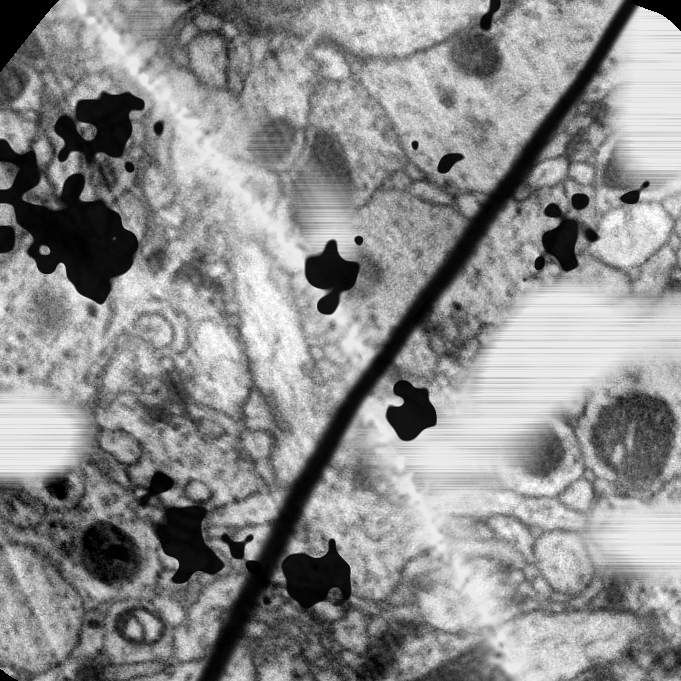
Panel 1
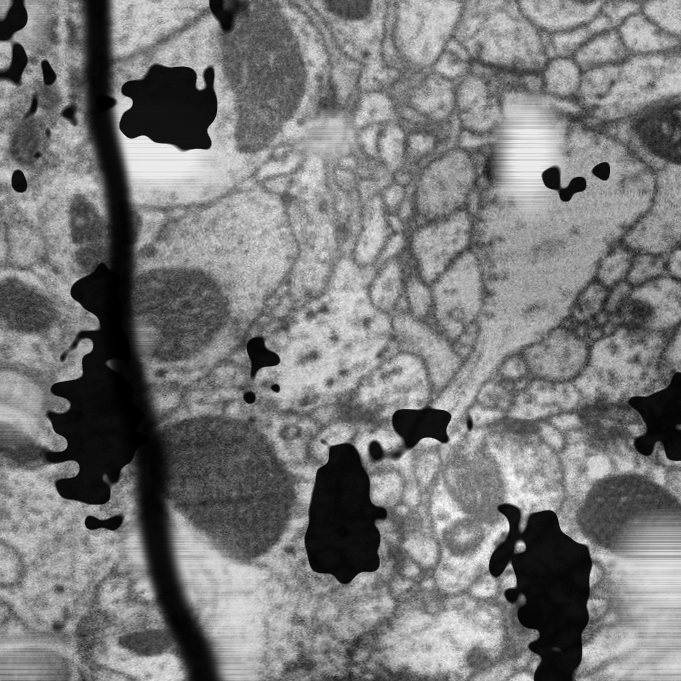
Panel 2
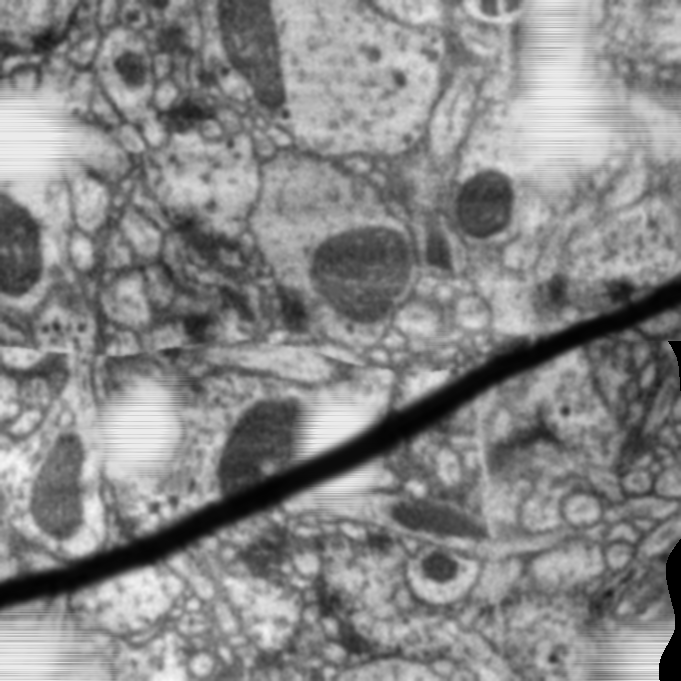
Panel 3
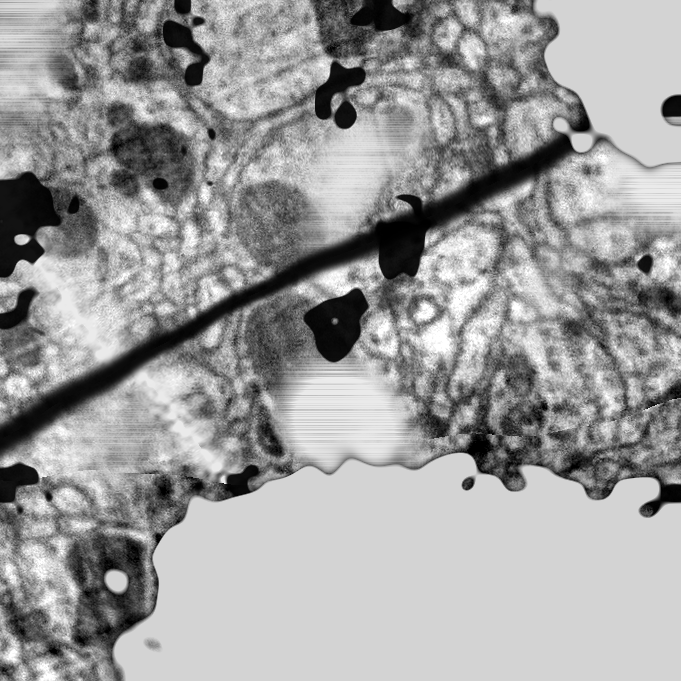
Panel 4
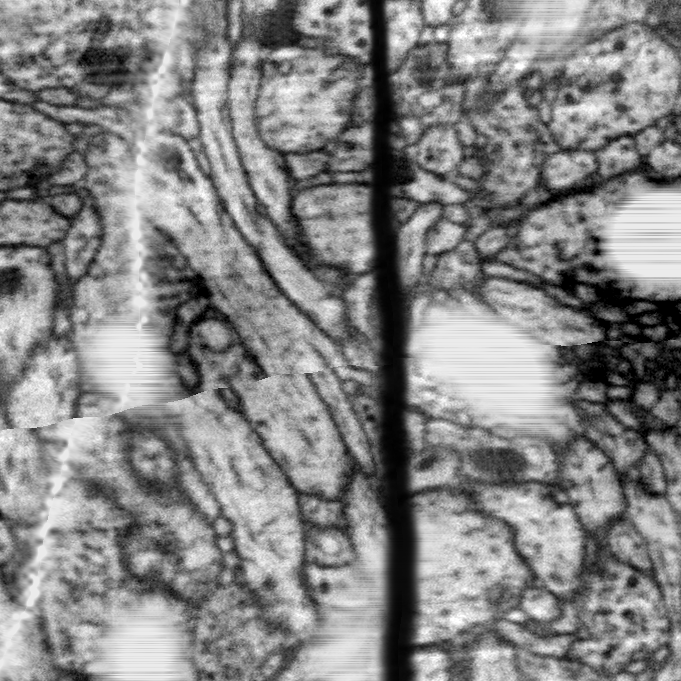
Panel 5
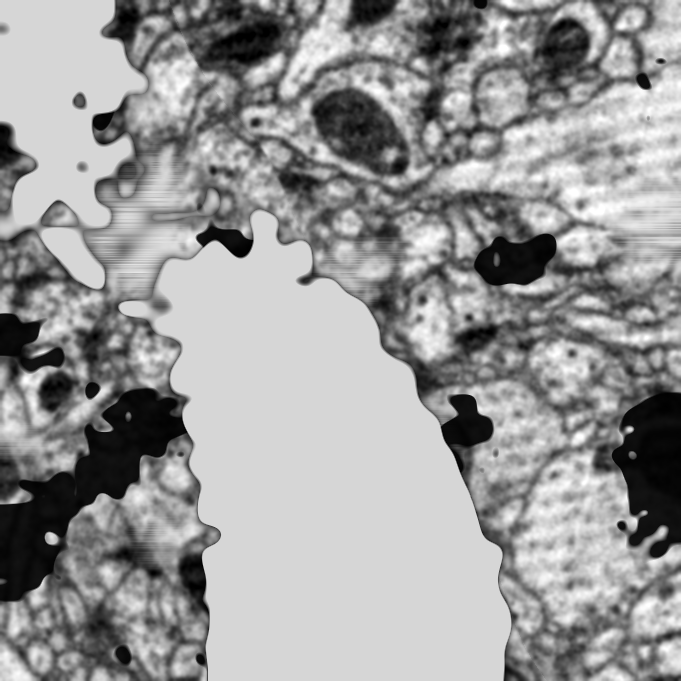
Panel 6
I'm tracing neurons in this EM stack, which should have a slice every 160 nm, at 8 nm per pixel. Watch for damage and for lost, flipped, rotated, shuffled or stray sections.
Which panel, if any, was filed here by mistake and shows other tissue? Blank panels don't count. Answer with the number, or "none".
5

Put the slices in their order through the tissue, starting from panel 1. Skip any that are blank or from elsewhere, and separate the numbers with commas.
1, 3, 6, 2, 4

